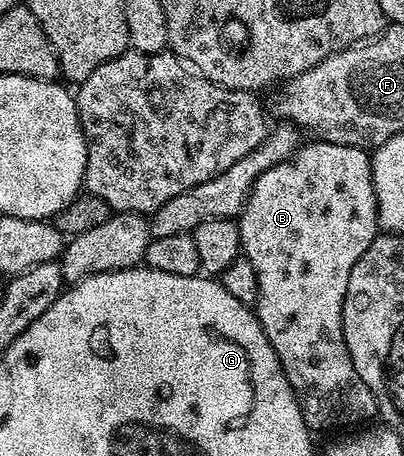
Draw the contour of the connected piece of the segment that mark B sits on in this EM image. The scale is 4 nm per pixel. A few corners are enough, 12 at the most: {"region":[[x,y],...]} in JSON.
{"region":[[298,146],[237,228],[310,432],[357,429],[343,301],[377,238],[363,147]]}

